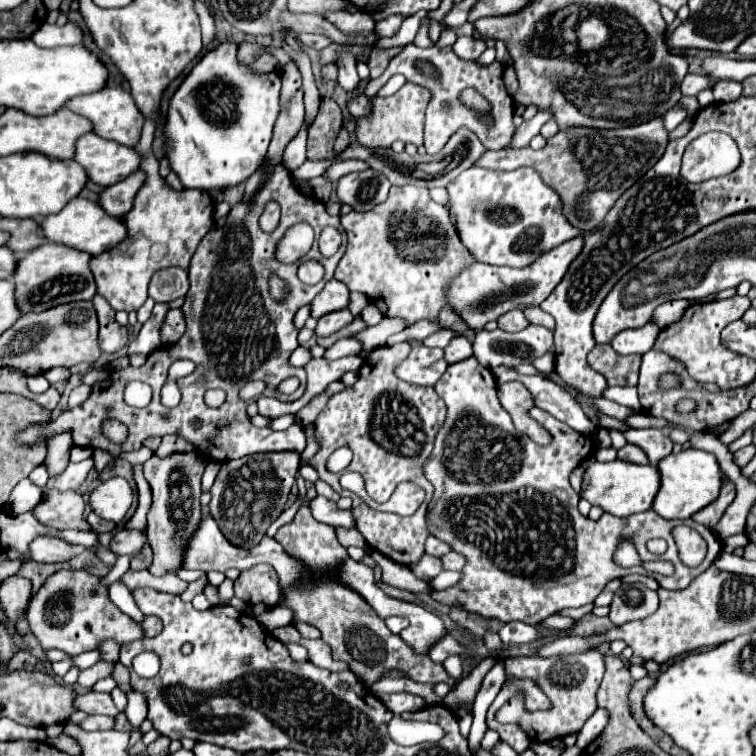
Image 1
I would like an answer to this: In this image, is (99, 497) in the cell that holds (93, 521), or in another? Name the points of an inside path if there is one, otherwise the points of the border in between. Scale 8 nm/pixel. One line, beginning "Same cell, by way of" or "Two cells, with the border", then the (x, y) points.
Two cells, with the border (93, 511), (100, 518), (116, 523)

